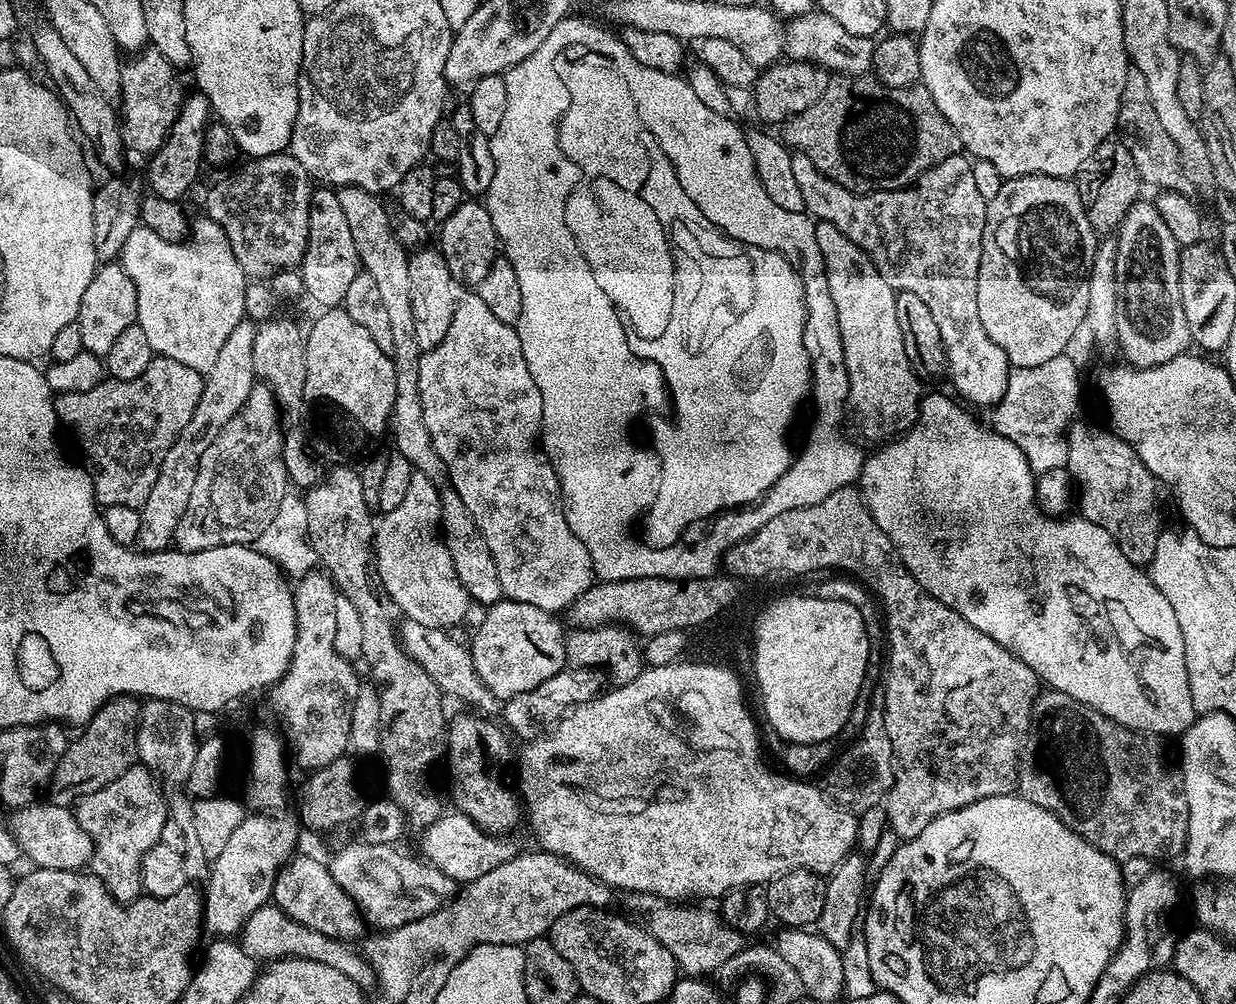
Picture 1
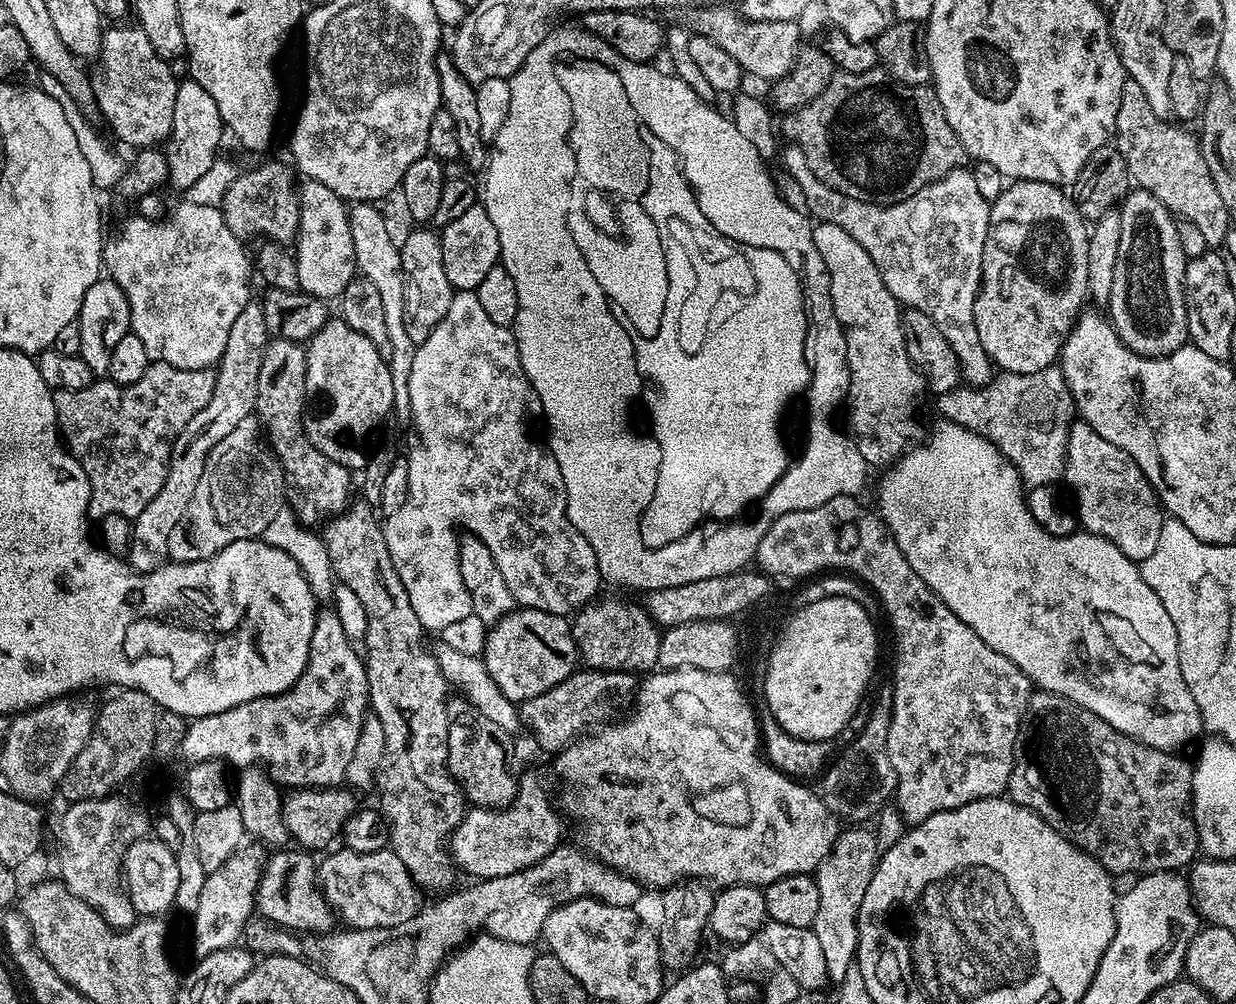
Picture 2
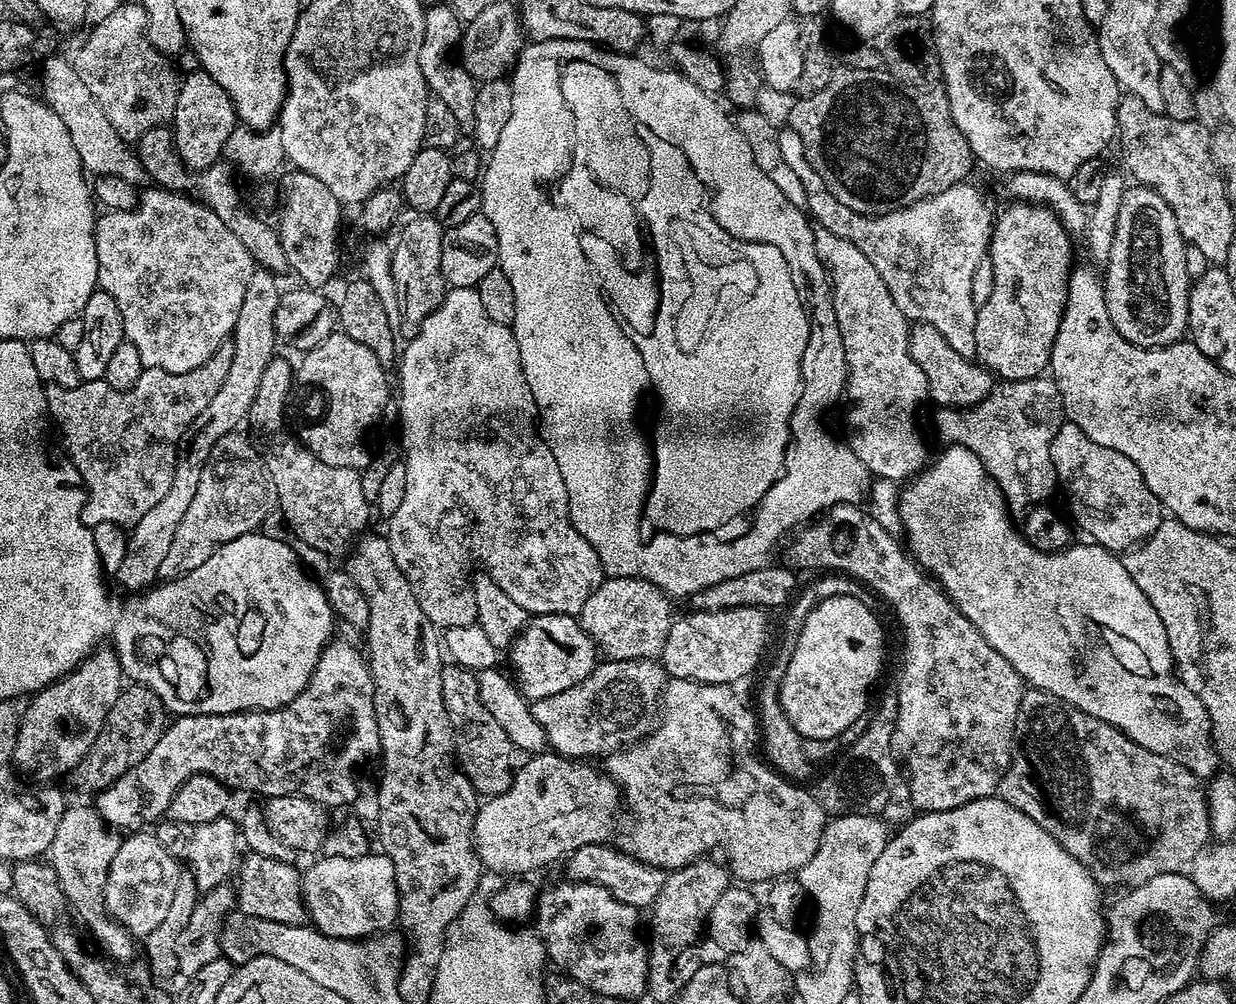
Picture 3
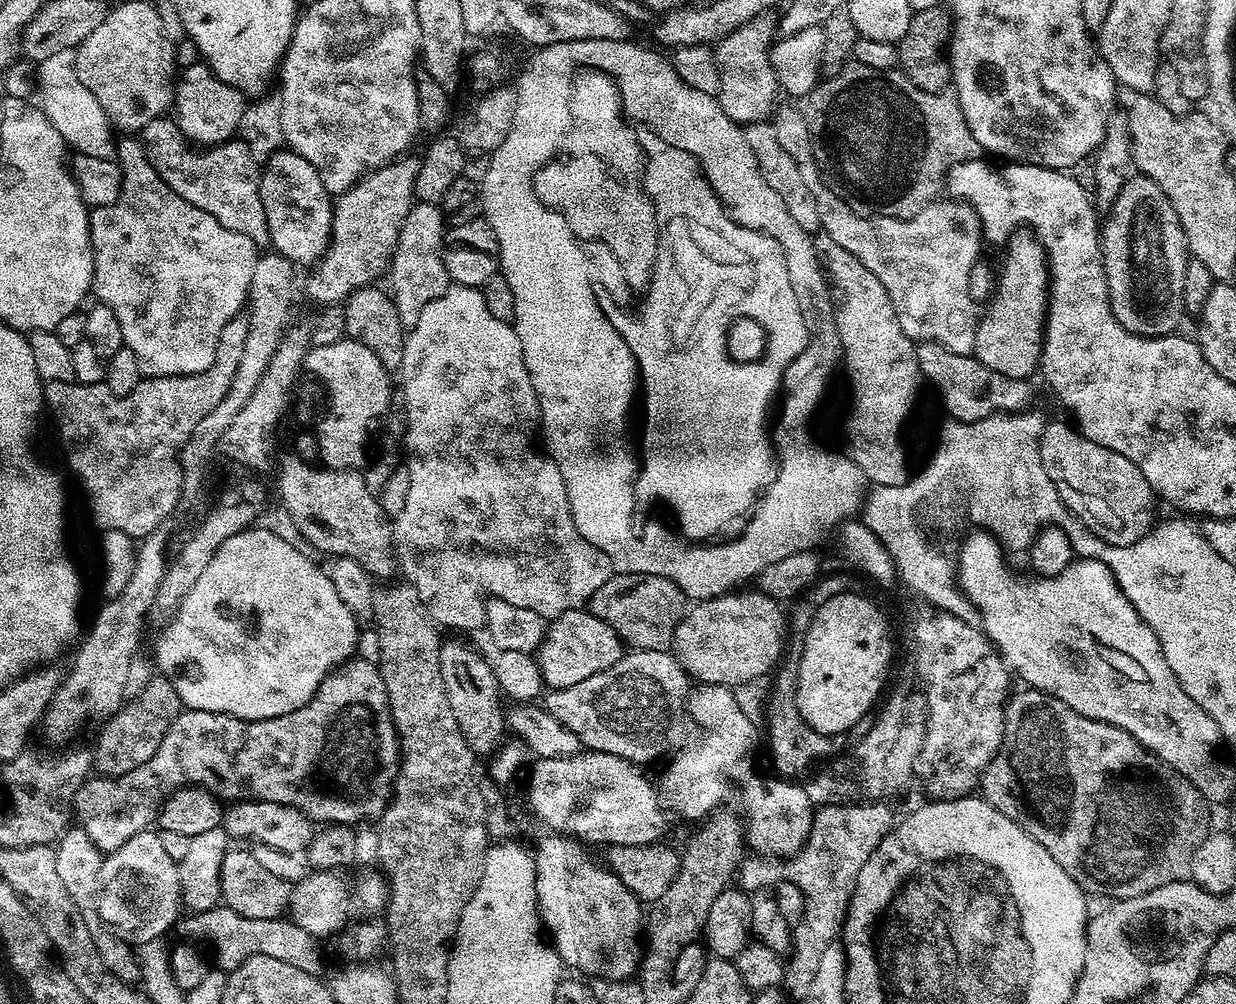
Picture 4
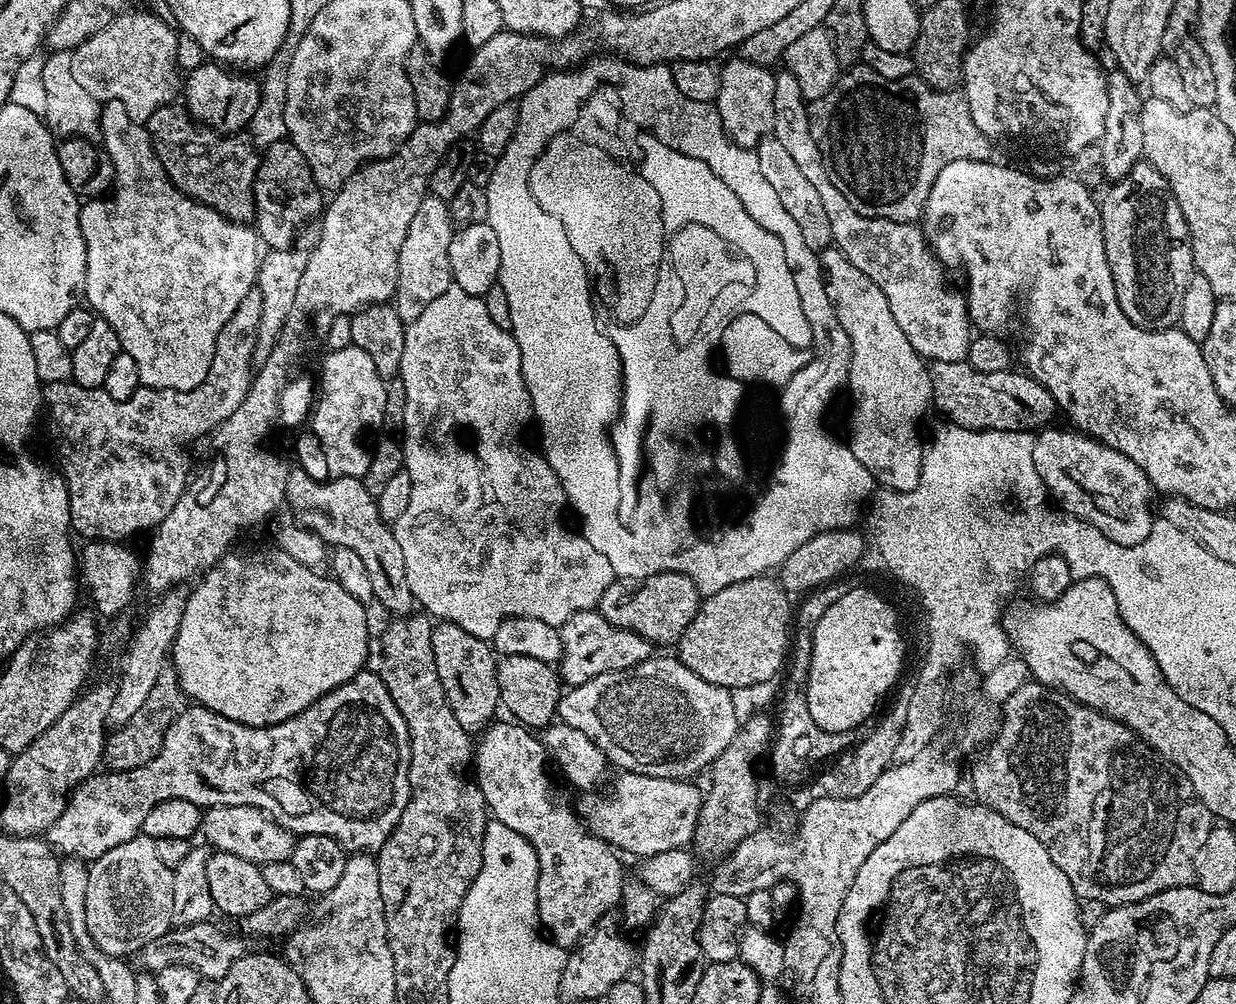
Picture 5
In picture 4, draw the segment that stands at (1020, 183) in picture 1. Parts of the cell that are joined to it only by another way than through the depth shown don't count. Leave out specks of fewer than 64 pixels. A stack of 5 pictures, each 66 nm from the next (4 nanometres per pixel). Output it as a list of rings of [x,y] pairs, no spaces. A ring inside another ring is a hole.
[[[1028,230],[1013,235],[1007,245],[1000,285],[988,313],[979,317],[974,338],[974,355],[982,366],[990,366],[1006,378],[1028,380],[1037,375],[1044,349],[1044,322],[1048,319],[1050,273],[1044,246]]]

